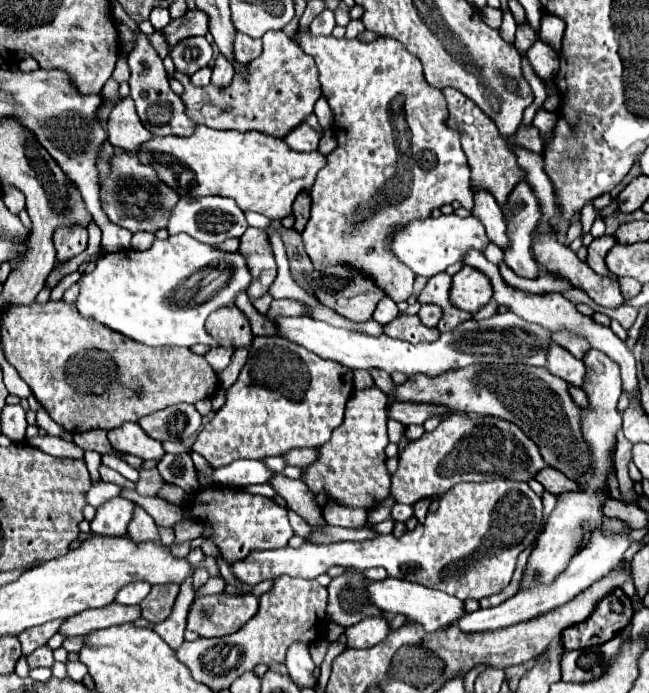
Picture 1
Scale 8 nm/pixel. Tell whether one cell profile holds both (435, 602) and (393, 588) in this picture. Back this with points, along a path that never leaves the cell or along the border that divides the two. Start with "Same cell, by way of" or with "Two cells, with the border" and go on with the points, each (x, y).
Same cell, by way of (413, 602)

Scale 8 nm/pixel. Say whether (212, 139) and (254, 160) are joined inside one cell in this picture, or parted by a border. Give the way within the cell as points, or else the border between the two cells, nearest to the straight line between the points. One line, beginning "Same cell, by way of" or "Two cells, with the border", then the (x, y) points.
Same cell, by way of (234, 147)

